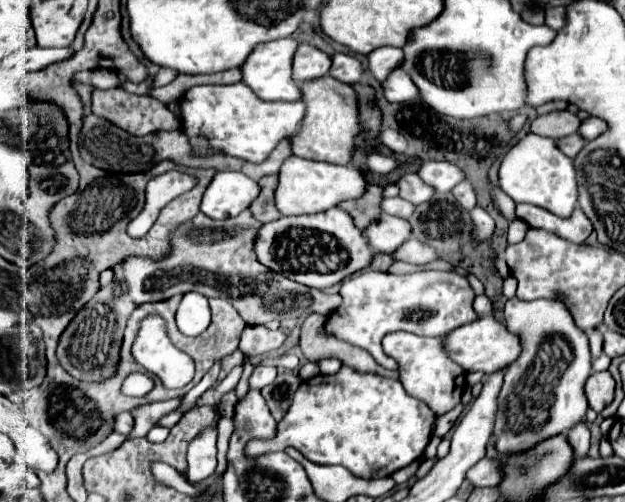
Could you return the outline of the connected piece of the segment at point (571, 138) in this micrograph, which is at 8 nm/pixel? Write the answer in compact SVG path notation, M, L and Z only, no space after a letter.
M573 133L573 135L567 135L567 137L559 139L559 141L557 141L557 147L559 147L567 157L573 159L573 157L581 151L581 147L583 147L583 139L581 139L581 135Z

